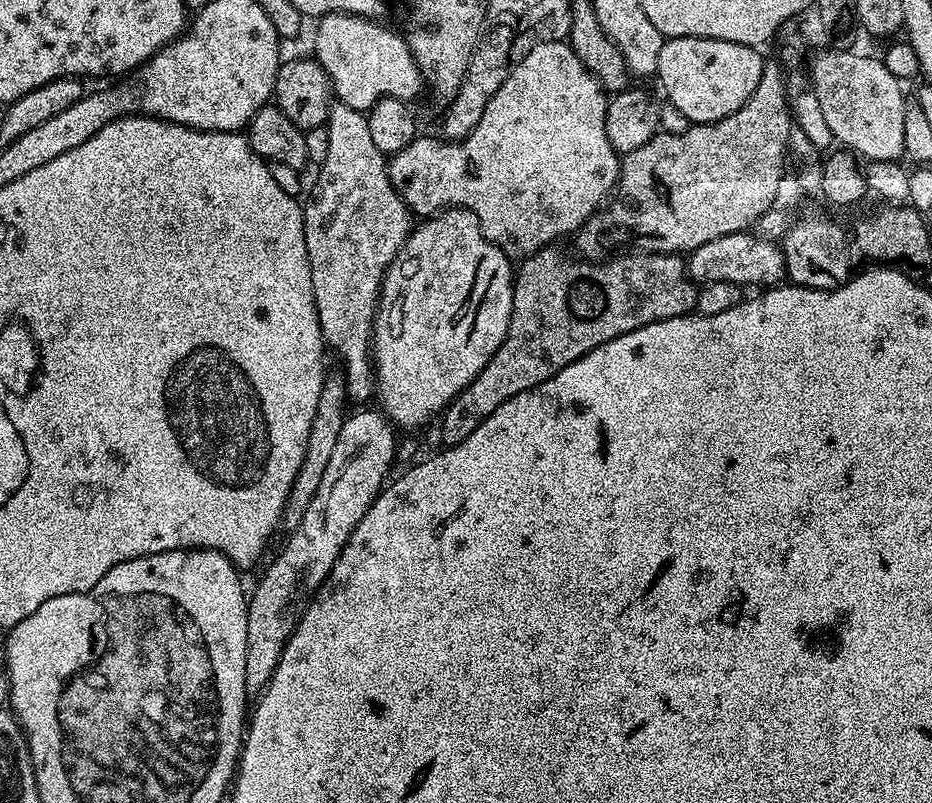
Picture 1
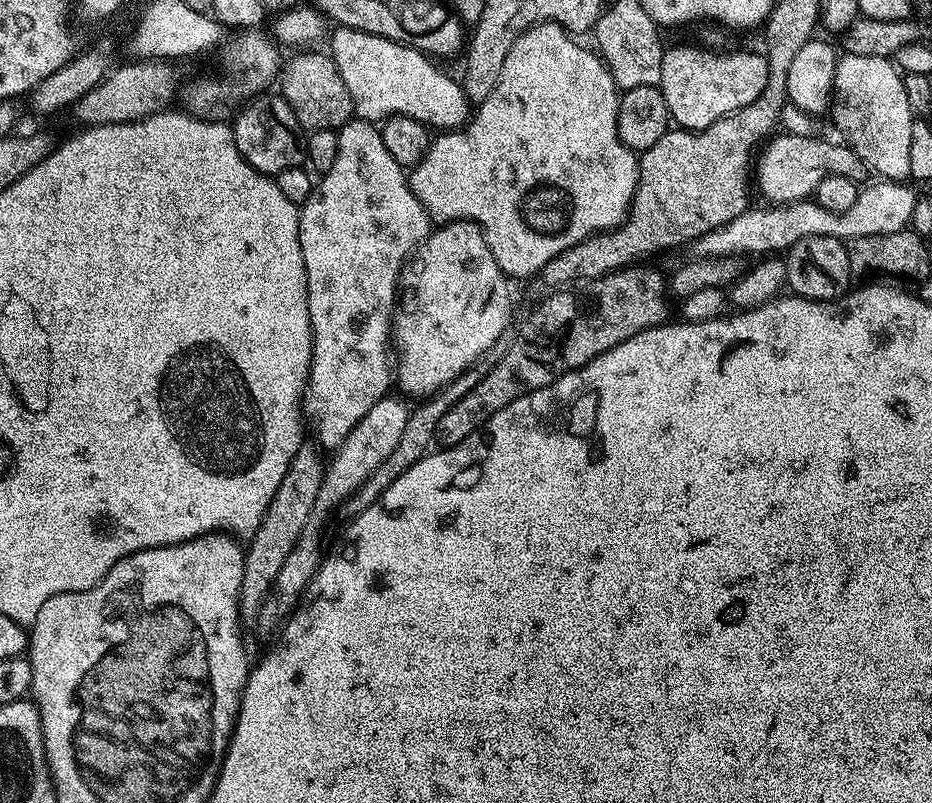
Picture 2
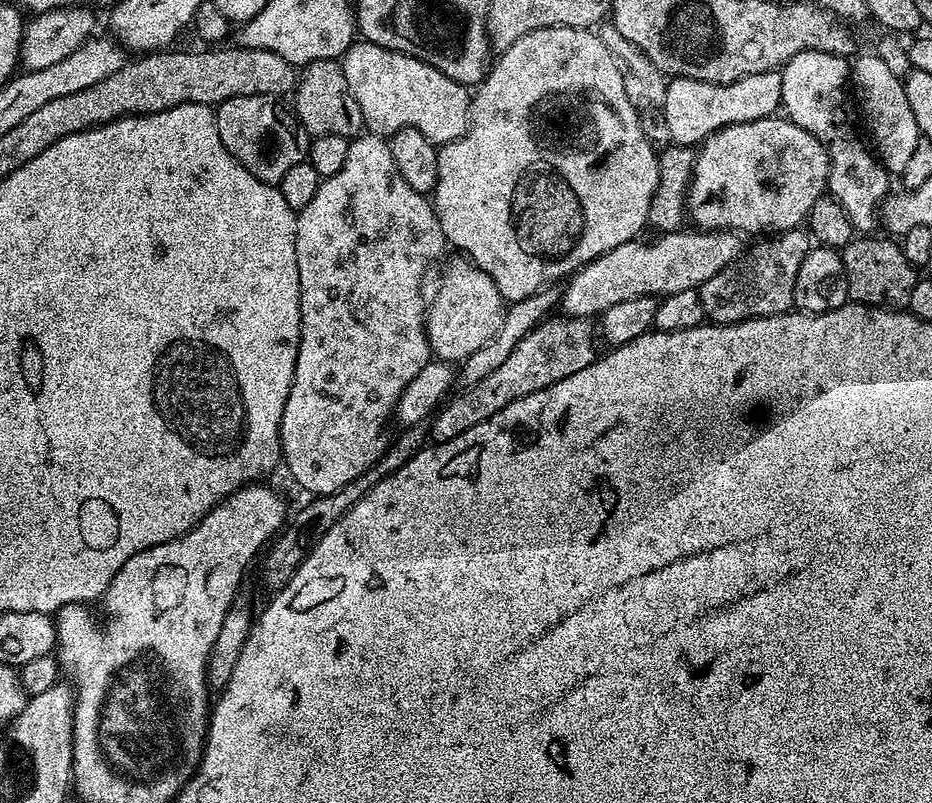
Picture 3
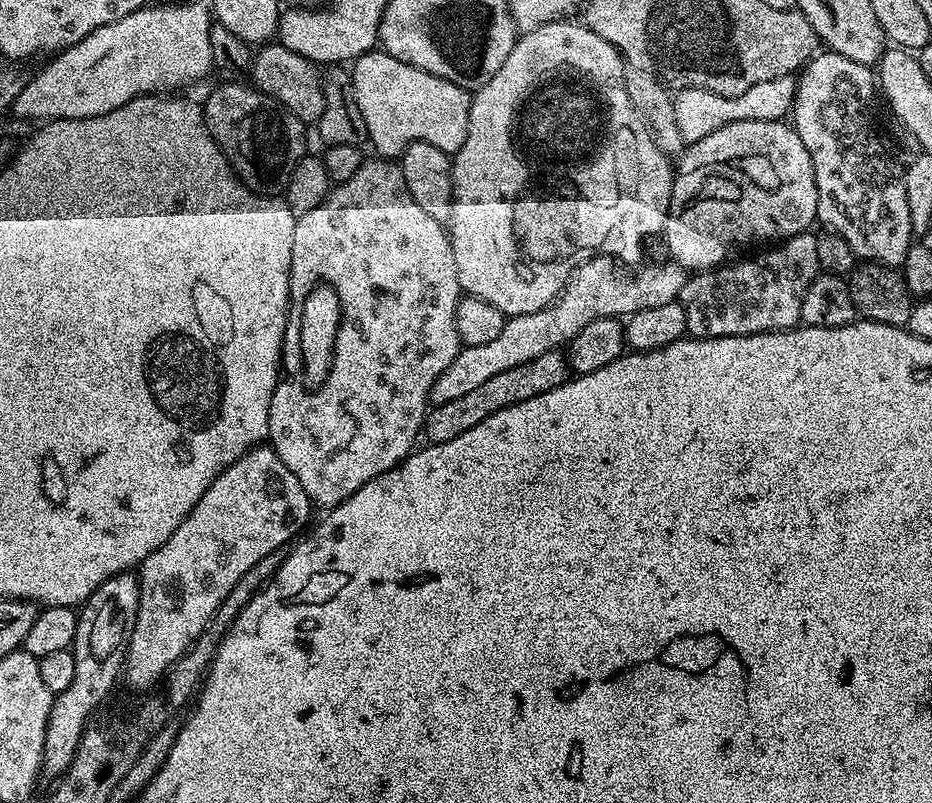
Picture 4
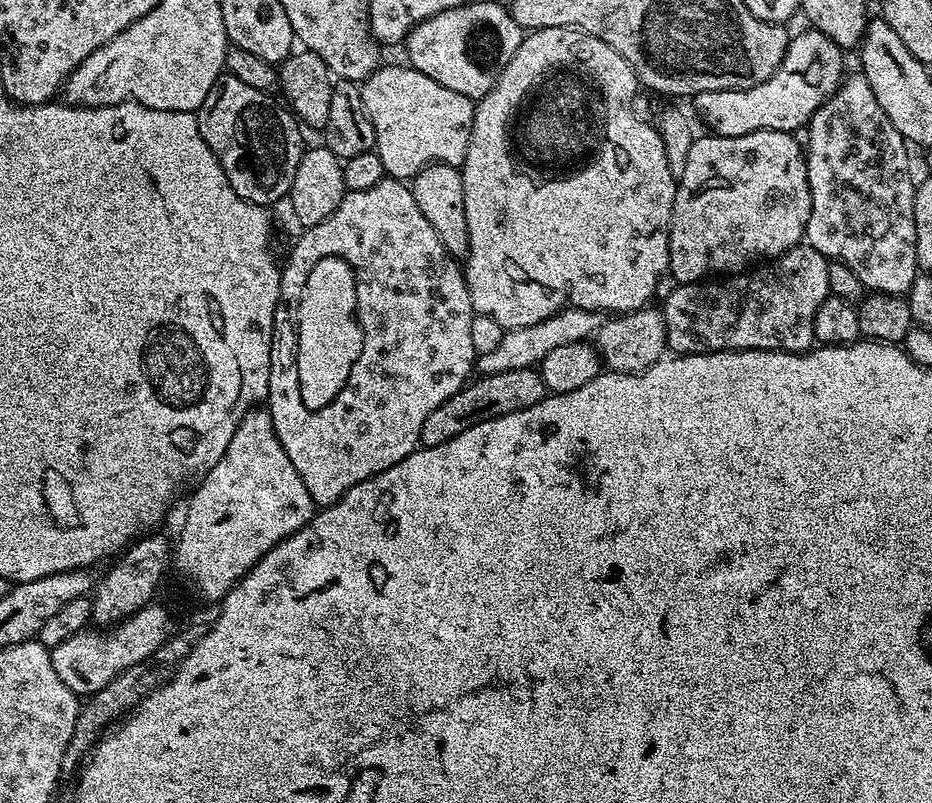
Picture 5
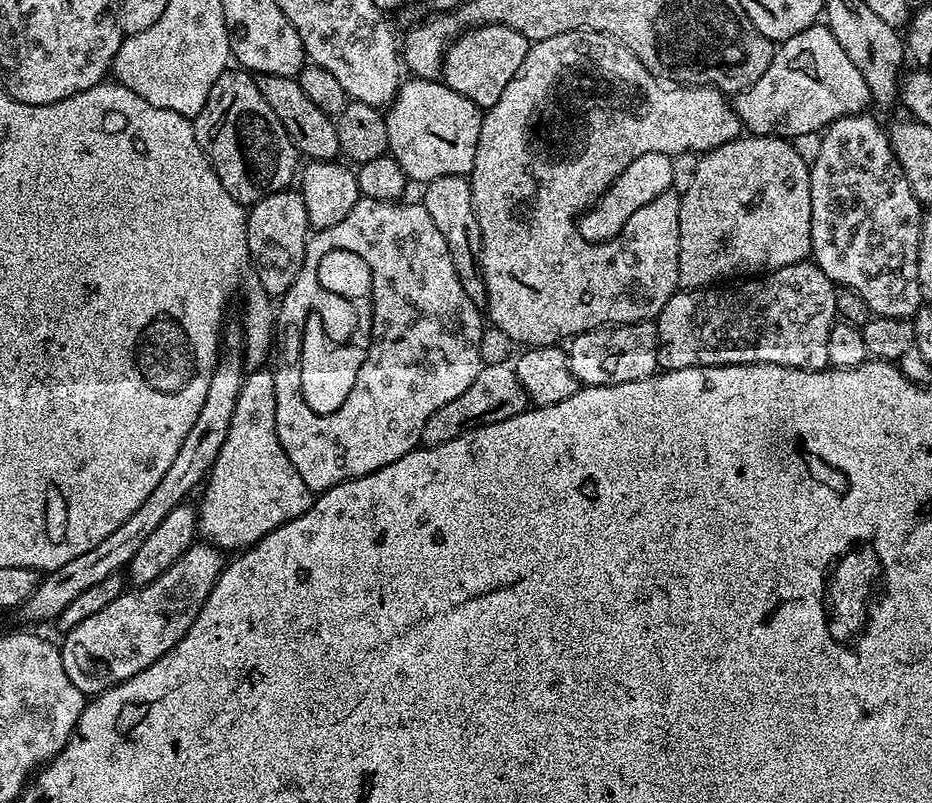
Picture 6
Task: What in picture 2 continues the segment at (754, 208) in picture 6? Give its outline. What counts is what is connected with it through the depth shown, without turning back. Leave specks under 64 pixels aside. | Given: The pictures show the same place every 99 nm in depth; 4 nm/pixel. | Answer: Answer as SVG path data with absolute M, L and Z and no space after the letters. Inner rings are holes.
M782 134L771 137L754 166L754 180L758 182L761 194L770 204L796 203L811 197L823 178L842 176L848 180L861 181L868 169L855 151L846 144L834 144L828 140L802 134Z

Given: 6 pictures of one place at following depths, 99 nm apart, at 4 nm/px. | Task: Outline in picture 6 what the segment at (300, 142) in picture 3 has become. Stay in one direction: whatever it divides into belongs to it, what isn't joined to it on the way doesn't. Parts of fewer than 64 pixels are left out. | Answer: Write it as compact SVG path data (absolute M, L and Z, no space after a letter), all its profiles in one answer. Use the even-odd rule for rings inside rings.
M226 70L214 82L206 106L192 120L194 138L226 186L226 194L242 205L257 204L275 192L285 191L298 172L296 146L278 116L270 110L256 85L256 77L247 70Z

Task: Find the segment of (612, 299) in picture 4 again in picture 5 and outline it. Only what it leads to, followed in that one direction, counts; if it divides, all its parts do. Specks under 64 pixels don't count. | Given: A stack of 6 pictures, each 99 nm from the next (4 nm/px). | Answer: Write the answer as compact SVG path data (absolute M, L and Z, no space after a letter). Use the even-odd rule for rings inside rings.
M565 306L550 318L534 326L509 328L505 331L502 342L498 342L497 349L490 350L490 354L477 356L475 371L480 376L489 376L490 374L502 374L506 370L536 368L540 360L546 358L546 354L550 354L550 350L554 350L557 346L567 346L569 342L587 341L595 337L605 319L605 313L602 312L591 312L589 308Z

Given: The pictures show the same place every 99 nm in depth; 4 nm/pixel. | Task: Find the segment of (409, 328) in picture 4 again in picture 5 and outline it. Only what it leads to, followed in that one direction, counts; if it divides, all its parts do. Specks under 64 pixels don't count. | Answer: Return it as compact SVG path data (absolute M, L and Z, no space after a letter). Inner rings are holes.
M385 178L379 180L374 186L370 186L370 190L345 191L341 201L338 202L337 209L332 214L324 221L318 222L317 225L305 227L300 233L302 234L297 238L296 245L286 253L286 259L292 263L292 280L288 280L290 274L280 274L280 297L276 304L301 304L301 300L284 300L283 298L288 296L288 284L290 282L292 282L292 290L298 290L298 280L304 280L305 282L309 280L310 274L304 274L304 264L310 264L310 266L319 265L322 258L344 259L353 268L353 273L356 276L357 302L355 317L357 323L360 324L362 339L364 338L364 348L357 350L356 361L353 364L351 361L344 377L344 385L336 389L335 395L328 400L328 403L311 407L307 400L304 400L300 378L297 319L300 317L301 306L290 306L290 310L282 308L282 306L276 306L274 326L272 327L270 382L268 383L266 411L274 422L274 434L278 434L278 442L282 442L282 450L286 450L286 458L290 458L290 462L294 462L294 470L298 470L298 478L302 478L302 483L306 486L306 490L310 490L310 498L317 506L327 506L335 504L338 498L342 498L342 494L346 494L346 490L358 486L358 482L362 482L371 476L382 474L382 470L390 470L390 466L402 462L402 458L406 458L410 453L416 451L420 444L422 422L426 422L426 414L430 414L430 410L442 406L442 402L446 402L446 398L450 398L459 388L465 387L469 383L477 358L474 350L474 338L470 338L470 326L472 325L474 313L470 302L470 290L464 281L464 274L457 257L448 255L448 251L442 246L442 238L438 238L437 232L434 231L434 226L430 226L430 222L426 222L426 217L422 215L422 210L418 210L418 202L414 202L412 189L405 181Z

